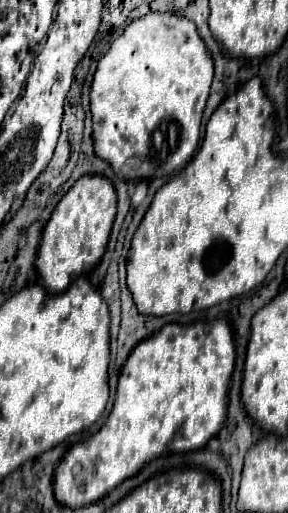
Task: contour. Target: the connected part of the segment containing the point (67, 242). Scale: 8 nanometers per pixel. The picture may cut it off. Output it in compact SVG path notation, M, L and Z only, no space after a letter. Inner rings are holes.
M100 174L82 176L54 208L40 240L36 268L42 286L50 294L64 292L80 274L90 272L106 252L110 230L116 216L116 190L112 182Z

